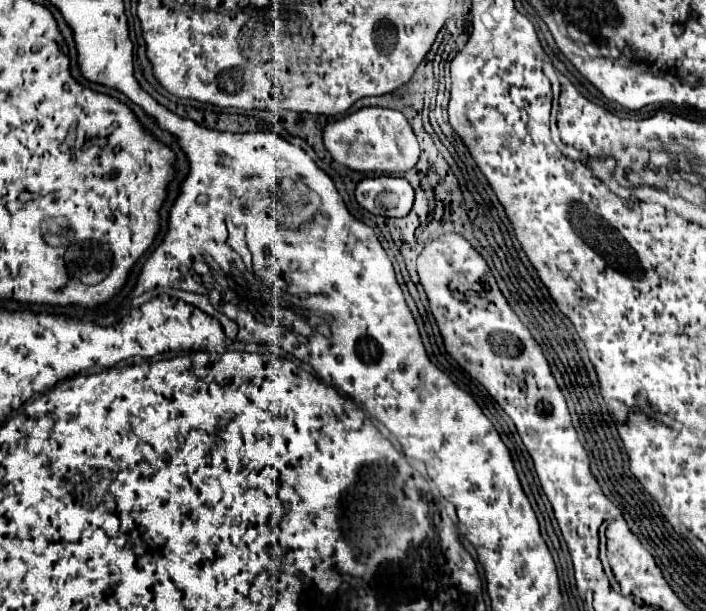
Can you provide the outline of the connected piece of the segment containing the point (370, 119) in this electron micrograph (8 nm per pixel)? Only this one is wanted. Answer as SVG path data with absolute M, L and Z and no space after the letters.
M363 107L327 125L323 131L323 141L327 151L337 163L361 173L371 173L371 171L379 171L385 175L403 173L415 167L419 159L419 143L415 139L415 133L407 123L405 115L395 109Z

